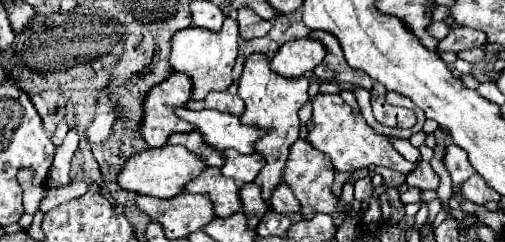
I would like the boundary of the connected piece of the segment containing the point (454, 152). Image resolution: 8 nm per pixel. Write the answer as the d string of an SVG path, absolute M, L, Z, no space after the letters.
M456 144L448 146L448 150L446 150L446 168L448 168L454 184L464 184L464 180L468 180L470 176L476 174L476 170L470 166L466 152L462 148L458 148Z

